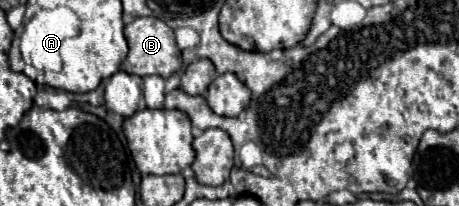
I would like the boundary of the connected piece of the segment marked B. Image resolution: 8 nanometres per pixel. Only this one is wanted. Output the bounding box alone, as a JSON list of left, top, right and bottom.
[121,18,182,78]

